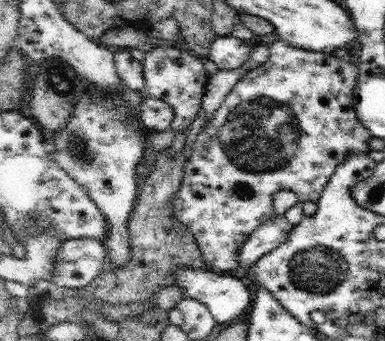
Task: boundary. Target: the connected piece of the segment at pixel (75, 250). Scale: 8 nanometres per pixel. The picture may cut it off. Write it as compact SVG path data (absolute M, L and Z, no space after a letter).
M69 238L61 243L50 281L61 288L80 289L106 269L106 246L94 238Z

